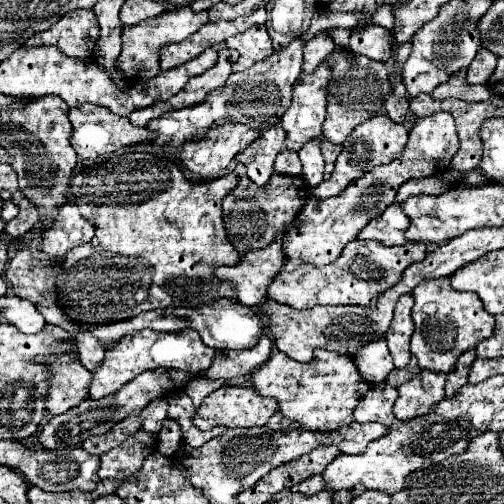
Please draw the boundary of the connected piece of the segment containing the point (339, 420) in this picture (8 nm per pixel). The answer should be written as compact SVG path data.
M274 352L254 374L252 386L258 388L262 396L278 400L280 412L298 422L300 428L336 432L352 424L352 412L358 400L370 390L370 384L360 376L350 356L340 356L338 352L316 352L316 360L302 364L282 352Z

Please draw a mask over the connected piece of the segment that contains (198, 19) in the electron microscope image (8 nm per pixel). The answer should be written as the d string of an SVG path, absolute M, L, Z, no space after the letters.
M180 6L176 10L162 12L160 16L148 18L136 26L122 28L122 50L116 58L116 68L130 80L130 84L146 84L148 78L156 76L160 70L160 48L170 42L186 40L192 32L198 32L208 22L208 12L194 12L190 6Z

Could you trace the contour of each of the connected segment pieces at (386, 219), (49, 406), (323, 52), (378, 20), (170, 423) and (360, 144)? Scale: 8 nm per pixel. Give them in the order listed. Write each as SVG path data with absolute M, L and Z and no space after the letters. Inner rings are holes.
M392 204L382 216L378 216L376 220L372 220L372 224L368 224L368 228L364 228L364 232L358 236L360 240L378 240L386 246L396 246L396 244L406 244L406 236L404 232L408 230L408 216L402 212L402 208L398 204Z
M78 356L44 358L50 364L52 384L46 400L46 410L54 416L68 412L76 404L88 400L88 386L92 374L80 364Z
M324 30L324 32L318 32L318 34L316 34L312 40L308 40L306 46L304 46L304 64L302 64L302 70L304 70L306 74L314 72L314 68L316 68L322 60L326 60L334 50L336 50L336 44L334 44L334 40L328 36L328 32L326 32L326 30Z
M378 6L374 14L362 12L362 16L364 16L364 20L370 20L370 22L374 22L378 26L388 28L388 30L392 28L392 10L390 10L390 6Z
M168 418L168 420L164 422L164 428L162 428L158 440L160 440L158 450L160 450L164 456L170 456L170 454L178 448L178 444L180 444L180 440L182 440L180 424L178 424L176 420L170 420L170 418Z
M374 116L366 122L362 122L360 126L354 128L354 132L342 144L342 152L336 160L330 180L322 180L318 186L314 186L310 192L310 198L312 200L326 200L330 196L340 194L352 180L364 176L364 172L368 172L372 166L392 162L404 150L406 140L408 140L408 130L402 124L392 122L388 116Z

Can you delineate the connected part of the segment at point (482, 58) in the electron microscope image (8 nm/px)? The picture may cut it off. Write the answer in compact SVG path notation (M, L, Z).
M484 48L478 50L476 58L468 66L466 82L468 84L484 84L488 80L488 76L492 74L492 68L496 66L496 60L498 60L498 56L492 56L492 52L488 52Z

